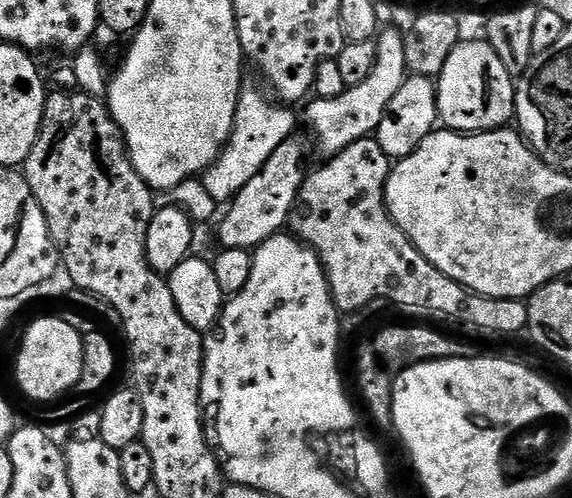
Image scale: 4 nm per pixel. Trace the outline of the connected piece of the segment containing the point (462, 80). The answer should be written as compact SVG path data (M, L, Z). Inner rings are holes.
M487 39L467 40L457 44L454 50L450 50L450 58L446 58L446 66L442 66L439 76L435 77L439 123L445 129L465 134L493 132L496 128L511 125L516 115L514 77L506 70L506 66L502 66L502 58L498 58L498 54L494 54Z

